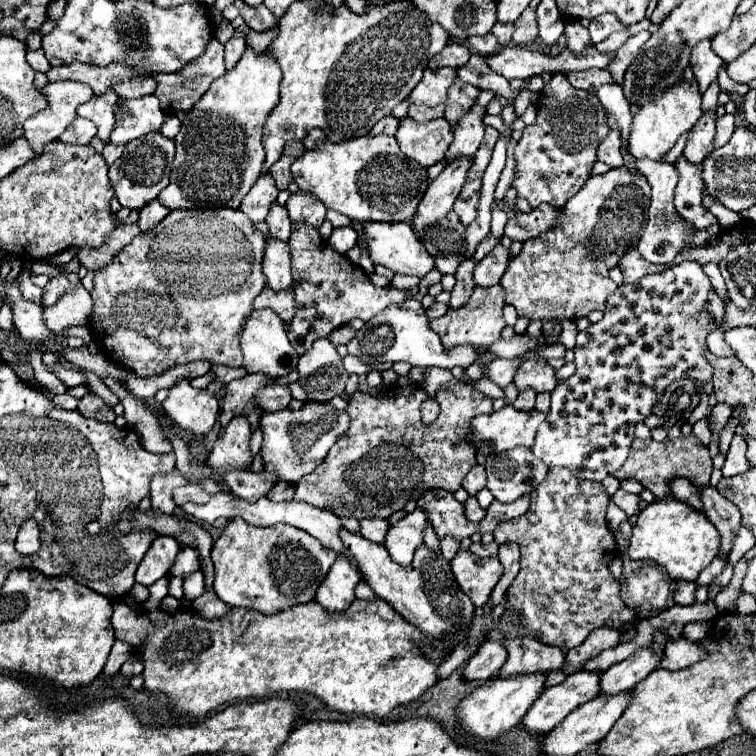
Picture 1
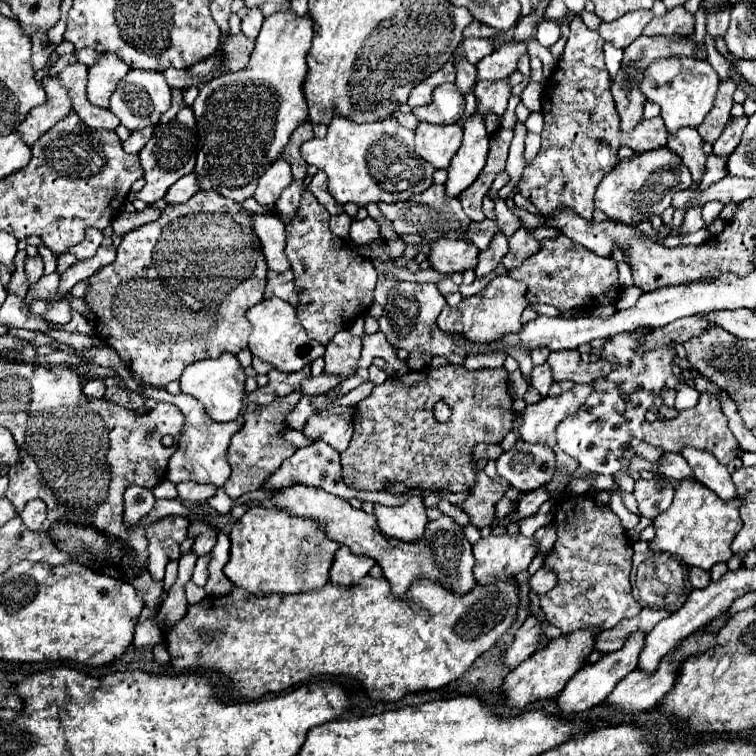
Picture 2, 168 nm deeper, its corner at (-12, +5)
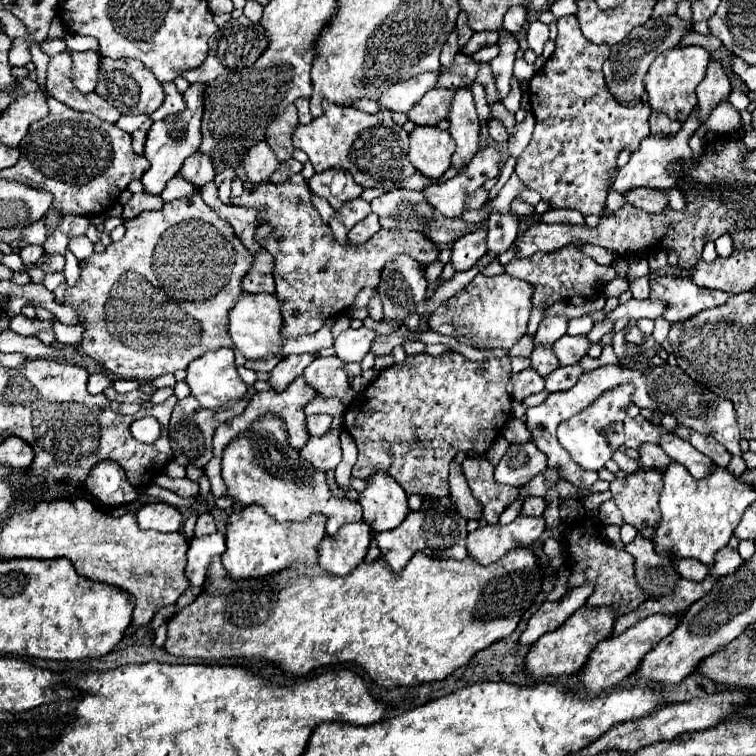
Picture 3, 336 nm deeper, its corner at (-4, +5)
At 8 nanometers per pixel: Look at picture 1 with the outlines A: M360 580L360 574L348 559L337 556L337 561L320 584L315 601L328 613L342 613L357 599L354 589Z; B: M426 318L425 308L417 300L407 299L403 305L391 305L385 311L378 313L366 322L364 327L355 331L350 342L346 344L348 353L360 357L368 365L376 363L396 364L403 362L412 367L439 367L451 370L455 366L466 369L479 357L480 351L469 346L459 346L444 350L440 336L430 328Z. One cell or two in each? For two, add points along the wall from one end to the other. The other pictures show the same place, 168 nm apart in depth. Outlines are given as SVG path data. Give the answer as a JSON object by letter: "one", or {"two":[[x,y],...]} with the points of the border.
{"A":"one","B":"one"}

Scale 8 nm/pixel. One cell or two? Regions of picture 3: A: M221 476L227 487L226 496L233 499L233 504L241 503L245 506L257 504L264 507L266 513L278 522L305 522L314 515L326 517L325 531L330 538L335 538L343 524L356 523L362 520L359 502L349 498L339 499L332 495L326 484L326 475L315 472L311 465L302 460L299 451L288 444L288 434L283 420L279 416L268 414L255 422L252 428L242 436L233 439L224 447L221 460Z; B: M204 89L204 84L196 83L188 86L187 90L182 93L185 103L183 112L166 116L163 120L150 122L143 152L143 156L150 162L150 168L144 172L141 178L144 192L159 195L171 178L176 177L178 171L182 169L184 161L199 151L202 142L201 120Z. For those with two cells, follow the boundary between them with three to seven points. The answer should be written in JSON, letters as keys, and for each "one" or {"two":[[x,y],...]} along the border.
{"A":"one","B":"one"}

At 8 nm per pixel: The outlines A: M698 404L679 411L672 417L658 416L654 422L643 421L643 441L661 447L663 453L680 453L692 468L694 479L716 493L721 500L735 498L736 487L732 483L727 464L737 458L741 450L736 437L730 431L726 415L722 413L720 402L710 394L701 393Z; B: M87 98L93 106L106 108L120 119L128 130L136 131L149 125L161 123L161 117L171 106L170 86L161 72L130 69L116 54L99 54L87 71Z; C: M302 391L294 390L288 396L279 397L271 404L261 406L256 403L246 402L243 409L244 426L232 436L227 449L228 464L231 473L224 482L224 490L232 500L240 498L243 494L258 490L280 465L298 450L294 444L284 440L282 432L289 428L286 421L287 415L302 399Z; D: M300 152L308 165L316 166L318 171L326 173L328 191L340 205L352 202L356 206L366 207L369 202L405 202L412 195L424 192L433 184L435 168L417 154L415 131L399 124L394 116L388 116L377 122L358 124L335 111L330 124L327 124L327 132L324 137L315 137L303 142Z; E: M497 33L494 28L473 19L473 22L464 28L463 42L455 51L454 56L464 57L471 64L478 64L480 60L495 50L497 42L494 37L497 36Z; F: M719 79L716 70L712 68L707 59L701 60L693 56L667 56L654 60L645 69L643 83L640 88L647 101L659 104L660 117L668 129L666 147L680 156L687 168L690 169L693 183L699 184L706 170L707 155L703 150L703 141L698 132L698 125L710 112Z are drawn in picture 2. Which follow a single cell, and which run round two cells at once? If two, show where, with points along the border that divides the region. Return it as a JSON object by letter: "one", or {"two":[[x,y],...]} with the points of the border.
{"A":{"two":[[679,452],[684,446],[688,445],[706,449],[725,465]]},"B":{"two":[[130,70],[119,80],[109,96],[109,108]]},"C":"one","D":"one","E":{"two":[[463,39],[471,36],[490,37],[493,39]]},"F":{"two":[[696,128],[693,126],[680,127],[669,133]]}}

